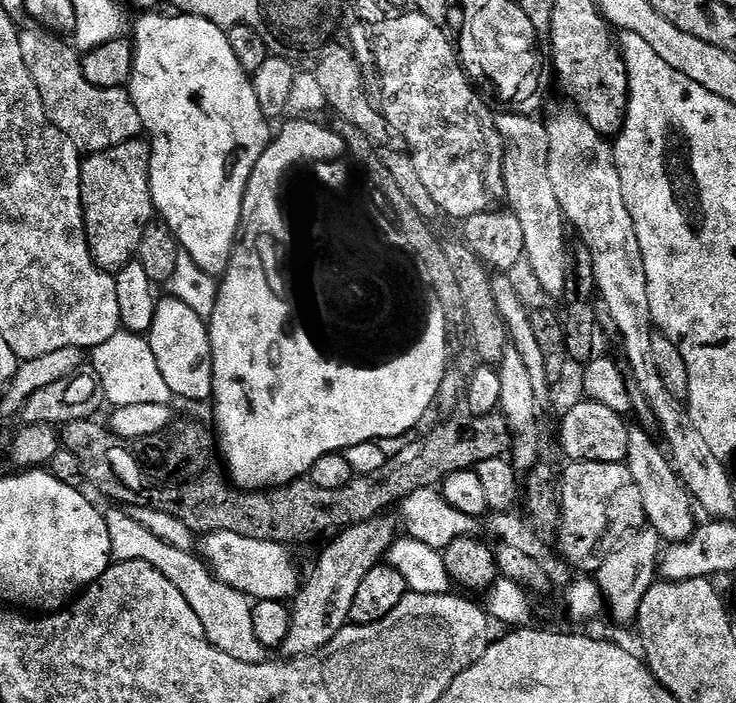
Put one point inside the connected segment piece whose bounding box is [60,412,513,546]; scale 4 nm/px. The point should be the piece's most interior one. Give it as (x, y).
(294, 513)

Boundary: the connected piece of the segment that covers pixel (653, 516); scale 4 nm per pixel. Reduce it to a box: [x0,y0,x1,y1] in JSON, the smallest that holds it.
[626,427,698,544]

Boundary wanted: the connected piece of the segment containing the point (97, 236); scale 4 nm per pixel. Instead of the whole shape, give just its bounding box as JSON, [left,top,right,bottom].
[81,138,154,272]

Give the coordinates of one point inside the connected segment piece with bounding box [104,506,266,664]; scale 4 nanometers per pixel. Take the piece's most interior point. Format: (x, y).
(226, 614)

